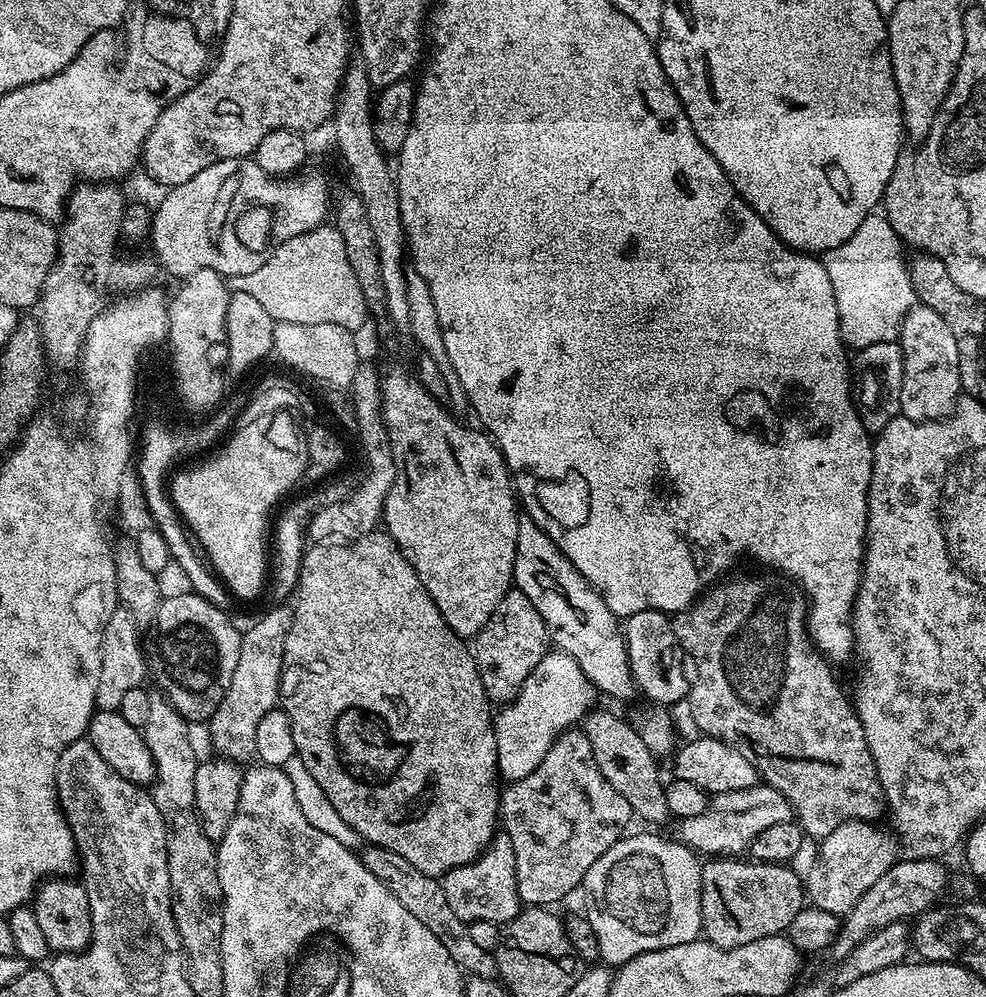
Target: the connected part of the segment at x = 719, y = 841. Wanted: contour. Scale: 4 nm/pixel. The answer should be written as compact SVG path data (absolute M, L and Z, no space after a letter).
M758 782L746 790L730 790L715 793L709 799L706 810L698 818L676 820L675 839L697 854L708 858L736 858L747 853L750 842L769 826L792 820L794 816L790 802L769 784Z

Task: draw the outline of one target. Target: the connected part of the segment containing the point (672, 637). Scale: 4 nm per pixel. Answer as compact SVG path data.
M653 608L638 610L638 614L623 621L622 627L635 687L639 691L641 688L652 699L649 701L656 706L671 706L680 700L688 699L690 672L686 667L685 653L672 629L669 613L659 612Z

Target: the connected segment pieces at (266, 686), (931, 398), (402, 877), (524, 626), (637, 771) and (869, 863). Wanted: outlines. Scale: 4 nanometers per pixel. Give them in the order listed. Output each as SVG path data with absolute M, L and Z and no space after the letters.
M272 608L265 616L260 616L247 629L243 629L238 650L238 666L218 710L207 721L208 736L221 757L237 762L255 757L255 738L258 724L268 711L277 707L280 699L280 675L284 661L286 634L290 630L292 608Z
M917 303L900 324L898 343L904 359L900 415L911 420L941 420L949 416L962 395L962 385L958 370L958 346L946 322L942 322L942 317L934 314L934 310L925 304Z
M365 847L362 859L366 870L370 870L374 878L381 880L386 890L390 890L390 894L394 894L394 898L398 898L398 902L402 902L402 906L406 906L406 910L410 910L410 914L414 914L414 918L418 918L418 922L422 922L422 926L426 926L426 930L430 930L430 934L434 934L438 942L446 946L446 950L450 950L450 958L454 958L454 962L465 973L481 976L483 980L491 980L497 975L495 955L483 952L471 940L468 925L462 918L458 918L458 914L454 914L454 910L450 910L450 905L446 903L446 894L442 894L442 886L437 877L422 874L422 870L410 866L406 858L388 852L385 848Z
M515 588L509 589L495 608L489 622L474 637L478 674L482 678L482 686L489 701L496 706L511 704L522 690L526 678L530 678L530 670L534 670L534 666L542 662L548 651L550 641L541 614L534 609L526 594Z
M593 710L584 717L582 731L594 750L594 762L602 770L602 778L630 802L630 810L637 821L645 820L645 825L669 823L670 817L664 793L665 781L660 780L658 757L642 742L639 732L631 723L627 724L620 716L612 712Z
M851 820L819 841L820 849L806 872L806 896L811 907L845 917L853 906L901 859L900 848L884 832L876 832L877 825L866 820Z

